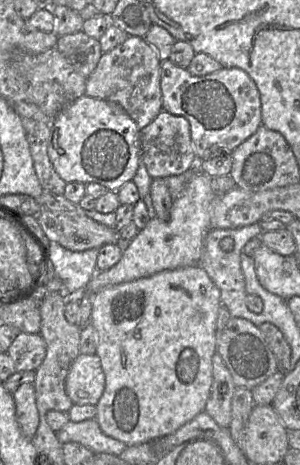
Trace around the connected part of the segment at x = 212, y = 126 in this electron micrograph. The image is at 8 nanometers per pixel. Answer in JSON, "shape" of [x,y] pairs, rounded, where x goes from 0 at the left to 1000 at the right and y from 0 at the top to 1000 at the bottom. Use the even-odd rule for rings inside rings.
{"shape":[[[560,127],[533,138],[533,187],[543,237],[610,249],[633,265],[657,351],[717,333],[770,331],[873,267],[863,194],[843,170],[800,146],[737,146],[680,163],[650,163]]]}

